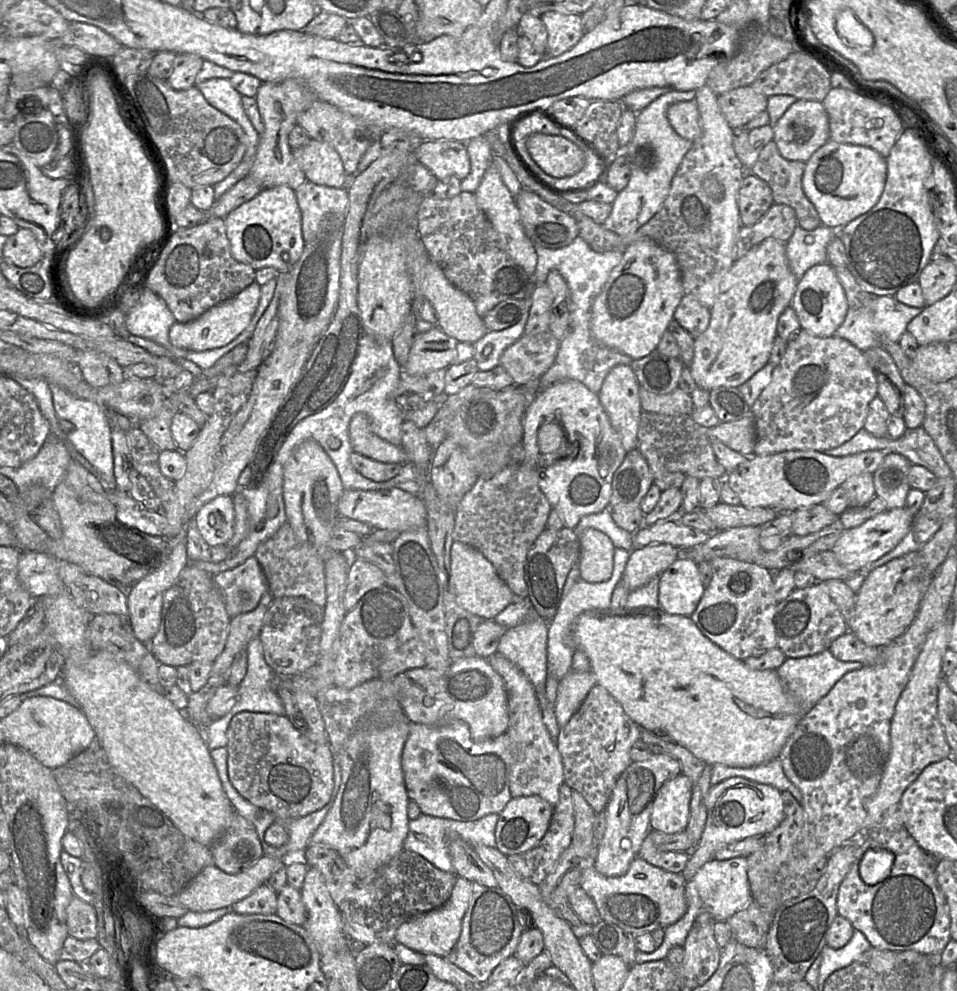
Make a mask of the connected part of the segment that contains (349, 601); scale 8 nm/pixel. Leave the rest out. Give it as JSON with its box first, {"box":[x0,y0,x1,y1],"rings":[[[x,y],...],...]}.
{"box":[344,558,386,611],"rings":[[[352,558],[344,596],[346,611],[354,608],[367,592],[384,584],[386,577],[379,567],[363,559]]]}

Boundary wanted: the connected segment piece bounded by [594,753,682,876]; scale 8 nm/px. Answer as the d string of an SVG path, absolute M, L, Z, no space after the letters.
M655 754L644 761L632 761L618 777L612 790L609 801L605 807L606 828L603 838L598 846L594 868L605 876L621 876L625 874L634 858L638 856L643 840L651 830L650 816L653 803L659 789L668 780L682 773L680 762L667 754Z

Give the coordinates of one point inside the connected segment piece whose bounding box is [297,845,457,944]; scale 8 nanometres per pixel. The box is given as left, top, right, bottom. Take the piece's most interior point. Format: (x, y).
(408, 885)

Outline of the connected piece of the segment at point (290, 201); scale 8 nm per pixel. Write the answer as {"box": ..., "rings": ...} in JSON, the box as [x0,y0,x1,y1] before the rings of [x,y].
{"box":[224,185,304,272],"rings":[[[286,185],[263,189],[224,219],[233,258],[256,271],[273,267],[278,272],[289,272],[304,251],[301,210],[295,190]]]}

